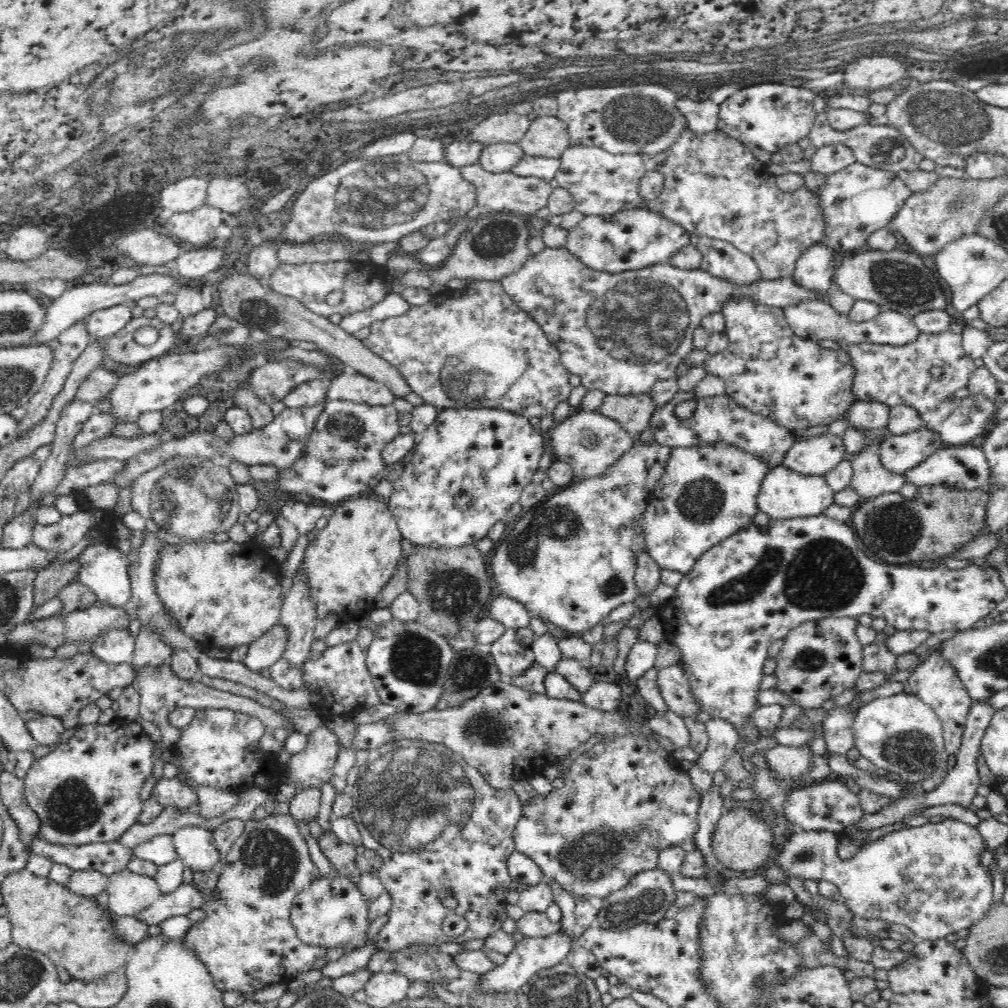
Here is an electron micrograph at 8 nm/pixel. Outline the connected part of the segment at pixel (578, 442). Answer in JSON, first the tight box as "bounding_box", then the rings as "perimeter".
{"bounding_box":[548,411,634,479],"perimeter":[[[578,411],[559,425],[555,424],[553,435],[548,442],[549,450],[558,461],[568,463],[576,479],[590,478],[606,472],[627,450],[634,440],[622,425],[600,412]]]}

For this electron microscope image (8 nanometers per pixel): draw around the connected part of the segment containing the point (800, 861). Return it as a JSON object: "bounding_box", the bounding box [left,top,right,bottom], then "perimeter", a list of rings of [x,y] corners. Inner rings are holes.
{"bounding_box":[776,818,992,940],"perimeter":[[[945,818],[936,823],[899,828],[884,835],[858,850],[849,861],[838,856],[836,834],[824,834],[821,830],[797,830],[791,834],[776,865],[790,877],[804,880],[828,880],[840,891],[840,898],[854,915],[862,918],[876,918],[886,922],[900,923],[914,931],[918,940],[936,940],[954,937],[962,928],[970,928],[980,922],[992,906],[992,875],[989,868],[980,864],[982,853],[987,851],[987,842],[978,831],[977,825],[970,825],[956,818]]]}

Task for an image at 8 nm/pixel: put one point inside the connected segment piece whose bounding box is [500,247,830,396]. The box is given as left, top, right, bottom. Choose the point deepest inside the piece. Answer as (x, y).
(621, 333)

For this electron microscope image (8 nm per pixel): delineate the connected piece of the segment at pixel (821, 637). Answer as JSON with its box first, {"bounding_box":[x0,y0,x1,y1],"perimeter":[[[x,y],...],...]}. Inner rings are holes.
{"bounding_box":[775,617,862,708],"perimeter":[[[828,617],[813,621],[803,622],[794,627],[788,636],[785,636],[781,651],[775,656],[777,667],[775,676],[778,681],[776,690],[787,694],[798,706],[805,708],[822,708],[826,700],[834,700],[844,690],[853,688],[856,680],[860,678],[862,670],[862,646],[856,636],[857,617]]]}

